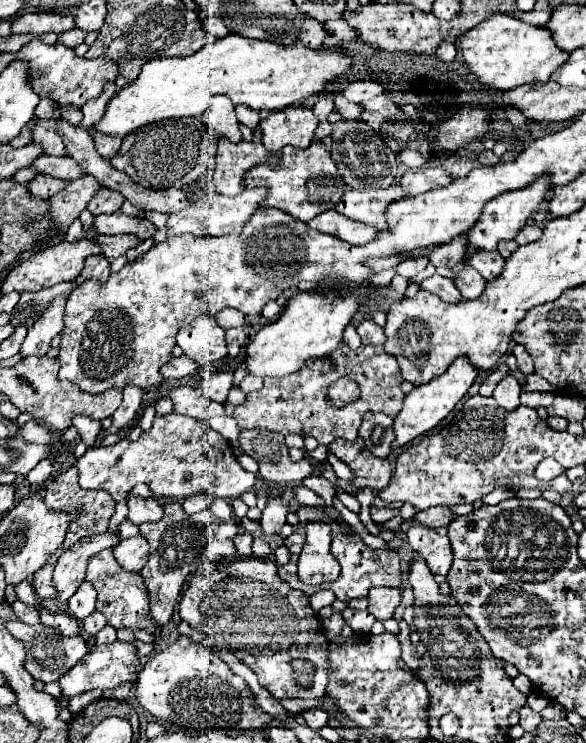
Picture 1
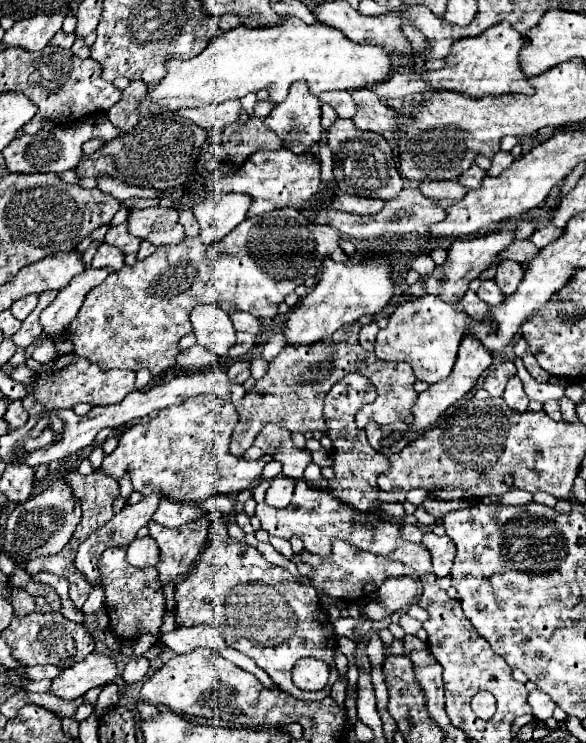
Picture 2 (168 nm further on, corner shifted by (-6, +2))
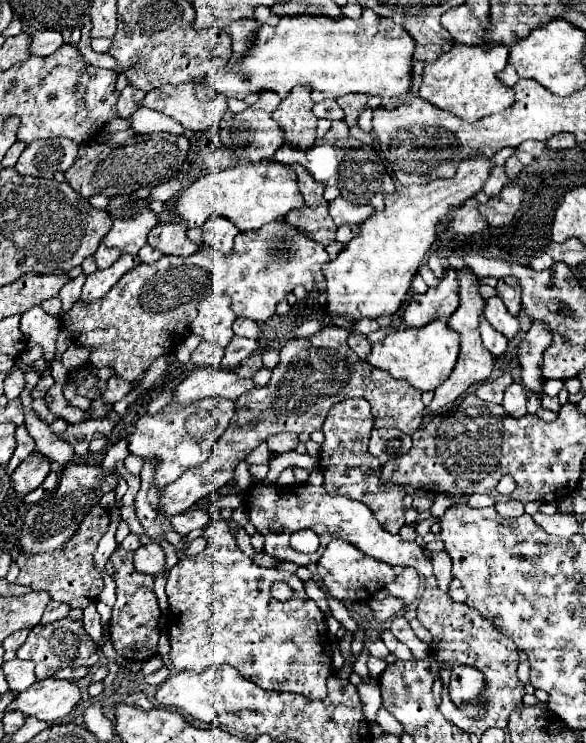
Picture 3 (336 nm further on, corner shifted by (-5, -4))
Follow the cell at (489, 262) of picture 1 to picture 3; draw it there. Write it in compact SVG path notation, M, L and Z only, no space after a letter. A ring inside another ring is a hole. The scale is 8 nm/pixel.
M513 276L501 278L497 284L497 296L505 302L507 310L513 316L517 316L521 312L521 286L519 286L517 278L513 278Z

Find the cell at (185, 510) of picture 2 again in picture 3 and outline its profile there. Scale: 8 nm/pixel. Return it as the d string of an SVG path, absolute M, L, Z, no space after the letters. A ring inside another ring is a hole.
M197 508L197 510L187 510L185 514L177 514L171 516L171 526L175 532L179 532L181 536L187 536L189 532L197 530L197 528L205 528L209 522L209 516L205 510Z

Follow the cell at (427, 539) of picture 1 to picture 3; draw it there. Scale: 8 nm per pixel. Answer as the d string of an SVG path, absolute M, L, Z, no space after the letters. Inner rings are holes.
M435 552L433 554L433 568L435 568L435 578L437 578L437 584L443 592L449 592L449 584L453 580L453 574L451 574L451 558L447 552Z

